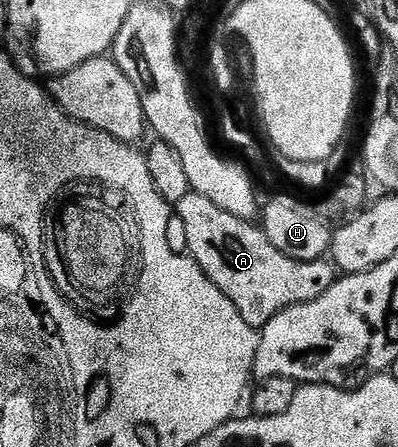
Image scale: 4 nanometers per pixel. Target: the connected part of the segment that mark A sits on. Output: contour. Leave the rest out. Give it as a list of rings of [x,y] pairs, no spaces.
[[[192,192],[183,196],[183,200],[179,200],[175,208],[175,218],[176,221],[181,221],[181,230],[185,233],[184,249],[189,257],[195,260],[195,264],[199,264],[199,268],[203,268],[207,280],[211,280],[211,284],[215,284],[215,288],[219,288],[219,292],[223,292],[223,296],[227,296],[227,300],[231,300],[231,304],[239,308],[239,316],[243,316],[243,320],[247,320],[247,324],[252,326],[266,326],[276,314],[295,304],[319,300],[319,296],[323,296],[323,292],[327,292],[327,288],[331,288],[331,284],[339,277],[332,261],[325,258],[291,260],[291,256],[283,256],[283,252],[279,252],[279,248],[275,248],[275,244],[267,240],[264,230],[256,221],[248,222],[239,216],[231,216],[231,212],[223,212],[223,208],[207,200],[207,196]]]

